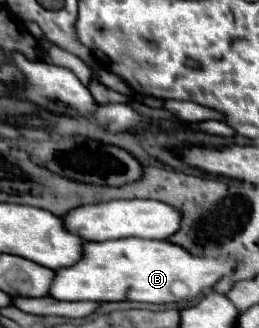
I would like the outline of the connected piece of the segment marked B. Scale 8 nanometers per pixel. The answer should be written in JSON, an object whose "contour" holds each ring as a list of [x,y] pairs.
{"contour":[[[122,238],[110,242],[86,242],[84,258],[70,266],[56,270],[50,296],[56,300],[94,300],[94,302],[150,302],[150,304],[168,304],[168,302],[186,302],[194,300],[208,288],[212,288],[220,278],[228,276],[234,270],[234,258],[198,258],[182,246],[174,246],[168,240],[142,240],[142,238]]]}

